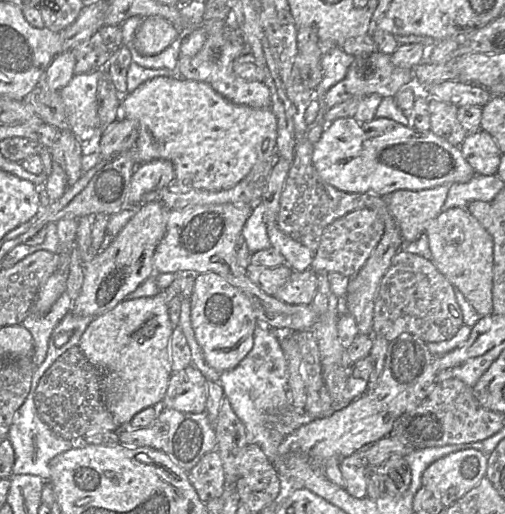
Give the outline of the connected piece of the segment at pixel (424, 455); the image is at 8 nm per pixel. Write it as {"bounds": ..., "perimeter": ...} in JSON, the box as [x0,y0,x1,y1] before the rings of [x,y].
{"bounds":[403,441,484,498],"perimeter":[[[477,441],[473,443],[447,445],[443,447],[414,449],[411,453],[405,455],[403,458],[408,462],[411,470],[411,483],[404,494],[408,494],[411,490],[411,495],[413,494],[414,498],[417,491],[422,487],[422,474],[431,463],[450,453],[470,448],[477,449],[481,452],[484,451],[483,442]]]}

